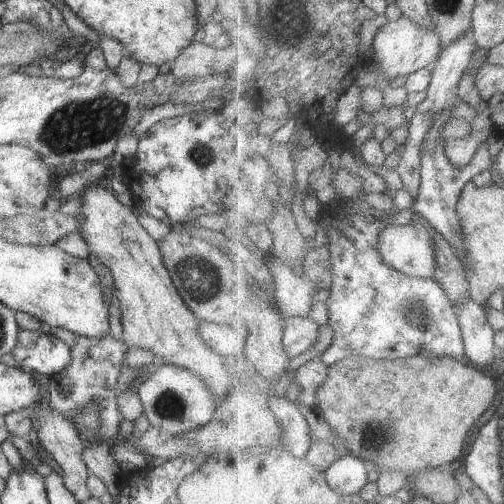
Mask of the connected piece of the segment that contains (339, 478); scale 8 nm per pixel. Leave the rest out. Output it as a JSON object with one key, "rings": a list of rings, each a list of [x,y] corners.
{"rings":[[[352,454],[342,456],[327,470],[330,486],[344,496],[360,494],[370,482],[370,464]]]}

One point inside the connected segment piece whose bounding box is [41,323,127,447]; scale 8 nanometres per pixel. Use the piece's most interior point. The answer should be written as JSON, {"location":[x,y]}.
{"location":[93,373]}

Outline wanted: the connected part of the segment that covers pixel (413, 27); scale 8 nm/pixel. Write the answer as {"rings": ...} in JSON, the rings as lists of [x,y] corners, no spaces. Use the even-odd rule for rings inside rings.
{"rings":[[[406,15],[397,21],[390,21],[381,27],[373,42],[374,62],[381,66],[381,72],[391,81],[400,76],[410,76],[422,68],[432,69],[442,54],[442,36]]]}

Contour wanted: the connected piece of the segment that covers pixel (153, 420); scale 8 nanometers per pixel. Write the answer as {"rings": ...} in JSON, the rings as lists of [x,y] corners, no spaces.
{"rings":[[[172,364],[152,369],[150,377],[139,383],[136,390],[143,404],[143,415],[150,422],[150,427],[172,436],[206,426],[218,408],[214,396],[196,374]]]}

